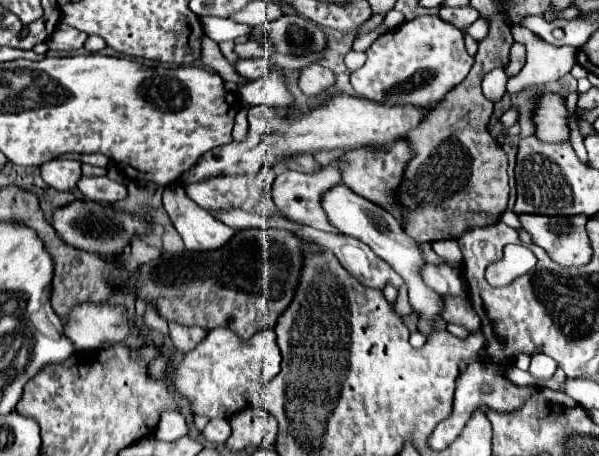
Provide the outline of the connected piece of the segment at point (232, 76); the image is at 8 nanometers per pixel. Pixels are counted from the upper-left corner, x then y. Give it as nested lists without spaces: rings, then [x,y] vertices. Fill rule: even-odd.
[[[202,36],[202,54],[200,54],[200,60],[202,60],[202,64],[214,68],[228,82],[236,82],[236,84],[246,84],[248,82],[248,80],[244,80],[242,76],[236,74],[234,66],[224,58],[224,54],[218,48],[218,44],[214,40],[210,40],[208,36]]]

